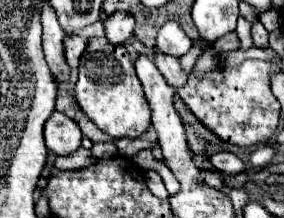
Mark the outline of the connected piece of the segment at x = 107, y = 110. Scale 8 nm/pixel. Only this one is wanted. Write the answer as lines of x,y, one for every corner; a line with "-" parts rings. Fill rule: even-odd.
90,39
86,51
100,51
106,55
82,55
80,59
80,77
76,83
76,99
80,109
110,137
140,137
150,127
150,109
126,47
110,45
106,39

